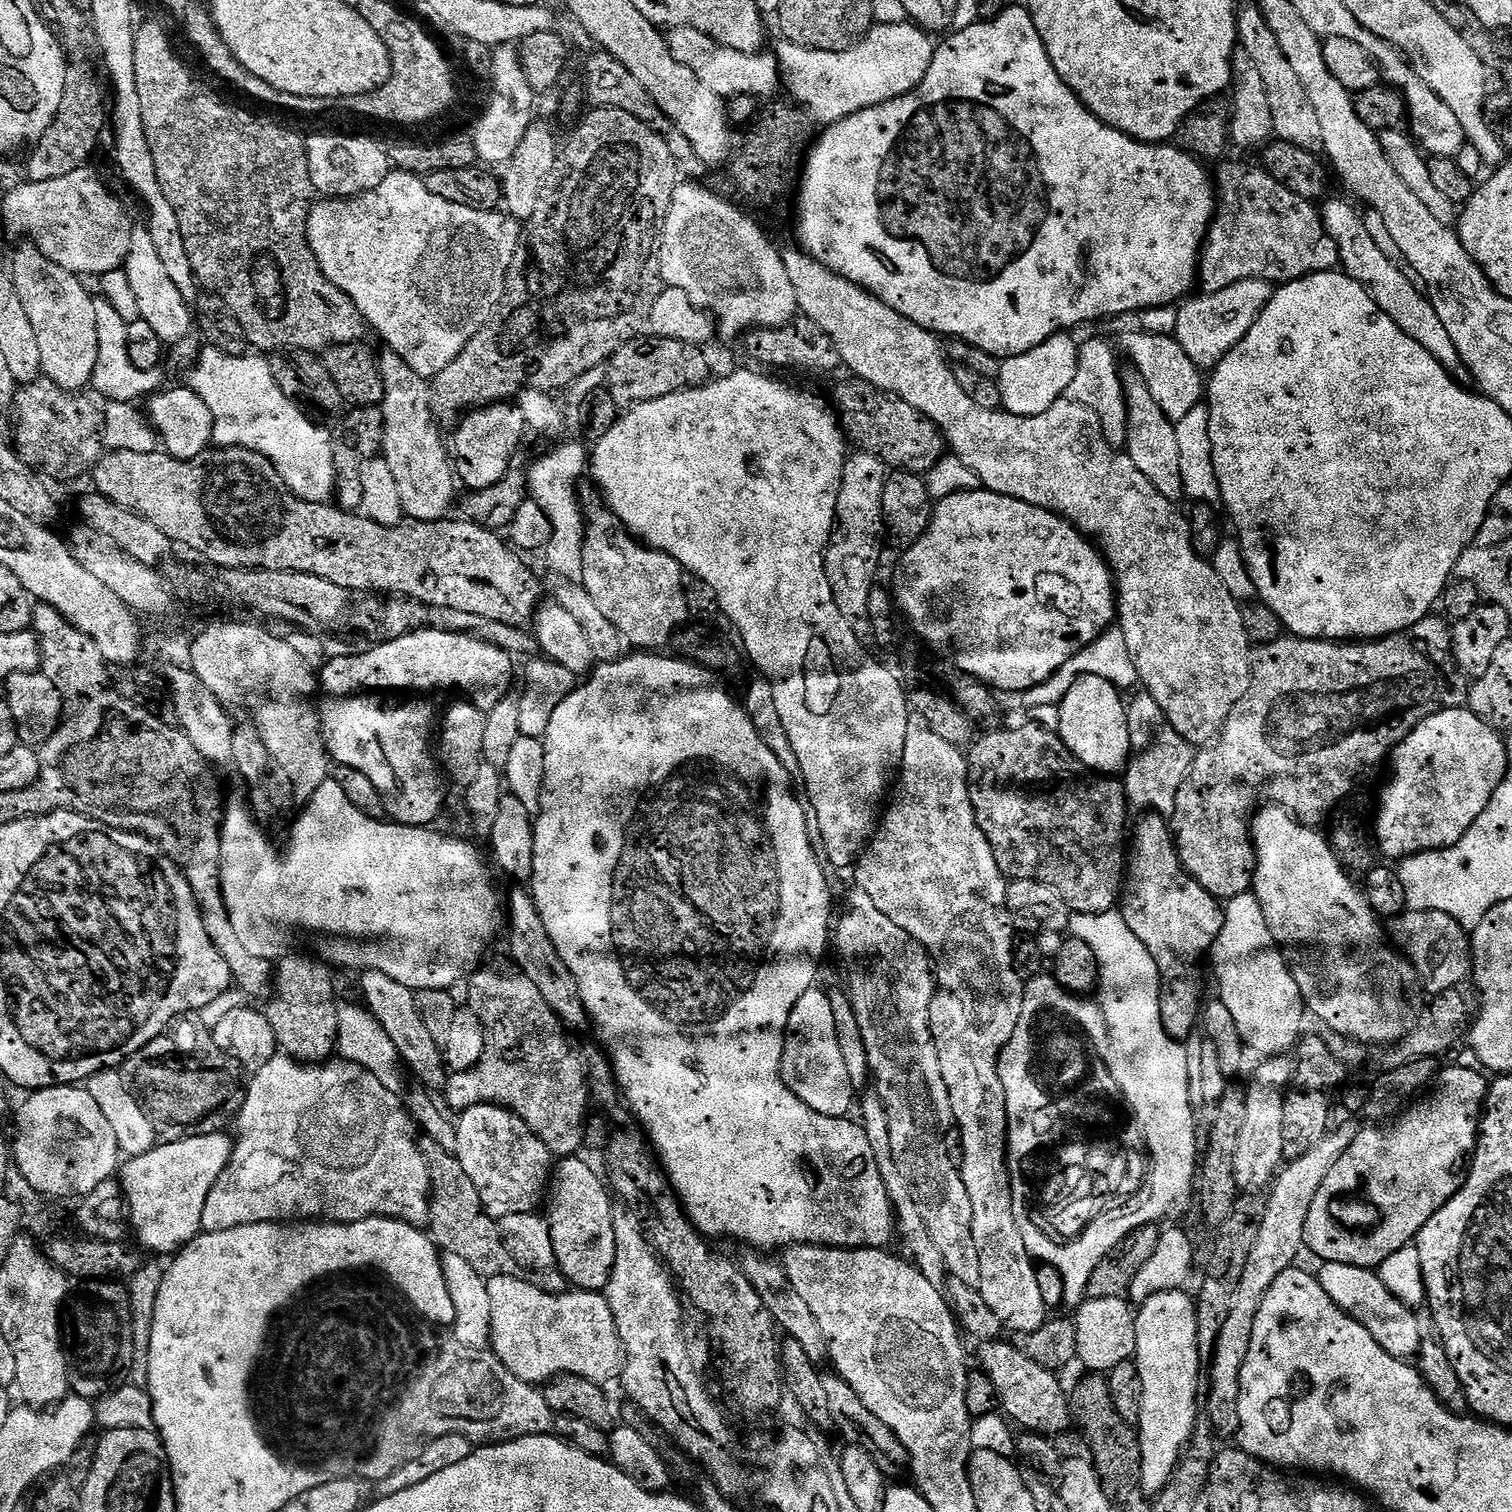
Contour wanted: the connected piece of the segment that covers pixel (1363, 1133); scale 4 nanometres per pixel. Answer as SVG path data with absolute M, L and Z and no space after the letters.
M1448 1068L1445 1072L1443 1069L1431 1091L1420 1098L1425 1100L1417 1099L1403 1113L1402 1119L1393 1119L1390 1126L1361 1127L1357 1131L1354 1142L1350 1142L1350 1150L1346 1150L1346 1154L1334 1162L1330 1174L1322 1178L1322 1186L1318 1186L1318 1194L1314 1194L1314 1202L1310 1202L1310 1214L1306 1214L1304 1243L1307 1251L1317 1256L1317 1261L1379 1269L1390 1254L1409 1247L1422 1226L1426 1226L1426 1222L1430 1222L1430 1218L1458 1194L1470 1157L1476 1151L1480 1117L1488 1098L1490 1080L1483 1071L1480 1072L1472 1068Z

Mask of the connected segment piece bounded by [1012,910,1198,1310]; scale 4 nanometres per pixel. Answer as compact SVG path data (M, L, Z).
M1119 910L1097 916L1075 913L1068 921L1067 931L1075 939L1086 942L1098 958L1098 1003L1104 1012L1110 1012L1110 1016L1117 1016L1119 1012L1132 1014L1130 1058L1124 1064L1112 1064L1112 1072L1116 1073L1120 1084L1124 1084L1128 1100L1136 1104L1140 1120L1144 1120L1148 1127L1152 1152L1156 1152L1156 1176L1152 1176L1150 1190L1145 1190L1144 1196L1132 1200L1124 1212L1115 1212L1113 1216L1104 1216L1104 1220L1092 1223L1092 1228L1088 1228L1088 1236L1084 1236L1080 1244L1072 1244L1072 1248L1056 1248L1056 1244L1048 1244L1048 1240L1040 1236L1040 1231L1028 1223L1020 1201L1013 1199L1014 1222L1018 1222L1018 1230L1022 1230L1028 1252L1037 1261L1053 1264L1058 1274L1062 1274L1064 1304L1075 1310L1086 1299L1090 1274L1094 1274L1098 1262L1102 1262L1102 1258L1114 1250L1122 1238L1134 1230L1145 1228L1147 1224L1163 1221L1163 1216L1170 1215L1187 1196L1189 1199L1193 1195L1198 1179L1198 1148L1196 1152L1196 1116L1192 1113L1194 1098L1188 1089L1186 1074L1188 1050L1181 1041L1172 1040L1162 1026L1160 975L1154 958L1150 958L1150 950L1146 950L1134 930L1126 926Z

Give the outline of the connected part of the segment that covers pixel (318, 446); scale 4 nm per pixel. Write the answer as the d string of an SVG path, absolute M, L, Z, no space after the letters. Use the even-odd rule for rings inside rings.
M205 347L189 371L191 372L186 380L187 385L195 390L206 406L210 407L212 444L215 447L245 448L270 458L278 474L282 474L284 485L303 501L326 504L333 499L336 490L334 454L332 453L333 433L308 417L297 404L290 402L290 398L286 398L286 394L282 394L282 390L278 390L278 382L274 382L272 365L263 355L234 356L224 354L217 348Z

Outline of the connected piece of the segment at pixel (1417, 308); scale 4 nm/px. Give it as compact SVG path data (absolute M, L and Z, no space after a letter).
M1351 199L1327 200L1322 204L1324 225L1338 246L1339 267L1344 275L1371 291L1376 305L1388 315L1394 326L1398 326L1398 330L1402 330L1402 334L1410 334L1410 338L1414 338L1422 350L1430 350L1430 354L1434 354L1443 368L1455 369L1460 364L1458 350L1450 339L1442 318L1438 318L1438 310L1434 310L1431 300L1418 287L1417 281L1401 265L1390 262L1390 258L1382 254L1380 247L1374 243L1374 238L1370 238L1370 233L1366 231L1361 209Z

